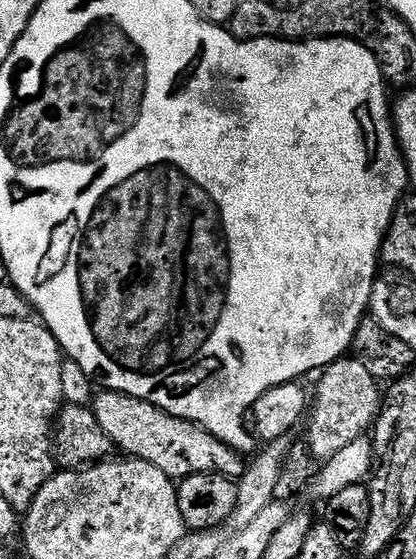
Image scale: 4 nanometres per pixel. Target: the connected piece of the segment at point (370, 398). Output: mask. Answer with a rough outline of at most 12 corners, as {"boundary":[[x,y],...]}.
{"boundary":[[353,356],[321,371],[304,441],[336,456],[373,427],[379,379]]}

